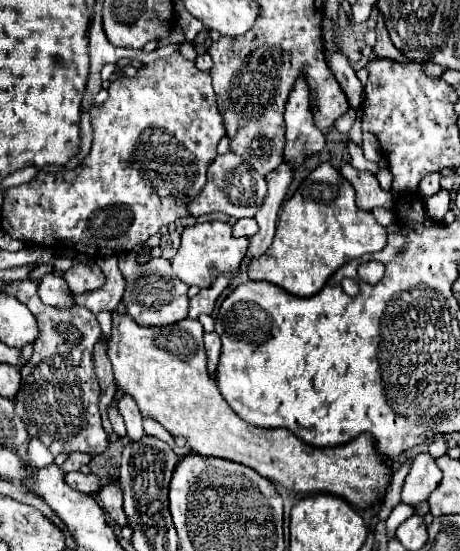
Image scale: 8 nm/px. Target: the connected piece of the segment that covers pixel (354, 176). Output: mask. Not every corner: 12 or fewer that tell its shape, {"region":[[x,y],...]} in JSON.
{"region":[[350,162],[340,172],[354,186],[362,210],[392,208],[394,196],[380,188],[374,174]]}

